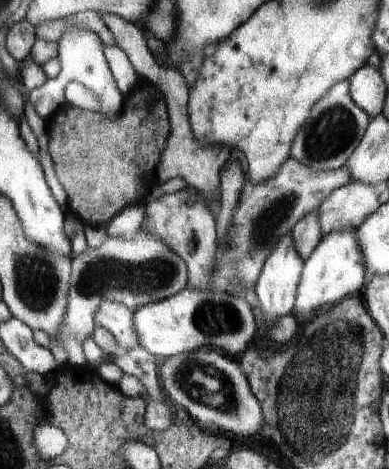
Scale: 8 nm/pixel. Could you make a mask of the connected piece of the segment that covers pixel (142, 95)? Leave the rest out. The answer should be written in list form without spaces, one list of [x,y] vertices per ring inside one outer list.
[[[140,82],[124,99],[122,110],[115,118],[66,103],[48,124],[48,151],[56,177],[68,193],[71,210],[85,225],[106,227],[109,221],[128,205],[146,204],[151,188],[158,181],[155,173],[161,162],[161,153],[169,141],[169,135],[172,134],[168,107],[160,88],[154,84]]]

